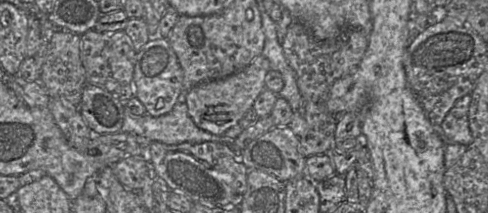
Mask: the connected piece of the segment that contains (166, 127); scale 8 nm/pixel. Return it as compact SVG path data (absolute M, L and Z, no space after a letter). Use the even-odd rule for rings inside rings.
M177 102L169 113L158 117L147 113L141 116L132 115L128 109L124 108L123 125L120 131L134 134L145 150L146 157L148 146L153 141L167 145L206 141L230 144L230 141L233 141L224 135L214 135L197 127L188 114L187 104L181 102Z

